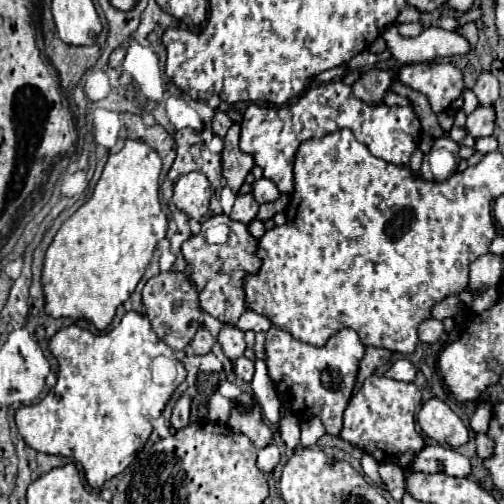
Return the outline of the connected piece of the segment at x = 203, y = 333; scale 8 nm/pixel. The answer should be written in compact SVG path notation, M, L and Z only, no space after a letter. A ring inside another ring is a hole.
M202 327L194 335L194 339L192 339L190 347L188 347L188 353L192 353L192 355L206 355L206 353L210 353L214 343L216 343L216 339L210 335L210 331L206 327Z

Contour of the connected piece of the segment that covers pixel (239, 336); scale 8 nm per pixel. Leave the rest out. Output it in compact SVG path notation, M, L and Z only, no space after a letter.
M224 325L224 329L218 335L218 343L222 347L222 353L234 361L240 355L244 355L246 343L244 343L244 333L240 329L236 329L234 325Z

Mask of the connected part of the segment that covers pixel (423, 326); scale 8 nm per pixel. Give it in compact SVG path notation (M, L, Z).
M426 319L426 321L420 323L420 327L418 327L418 337L420 337L422 343L432 345L432 343L436 343L436 341L440 339L442 331L444 331L442 321L438 321L438 319Z

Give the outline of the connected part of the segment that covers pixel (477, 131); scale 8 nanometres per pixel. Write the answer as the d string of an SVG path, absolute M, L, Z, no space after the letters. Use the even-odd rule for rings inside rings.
M478 105L478 107L468 115L468 121L466 121L466 131L468 131L468 135L472 135L474 139L492 135L492 131L494 131L494 119L496 119L494 105L488 105L488 107Z

